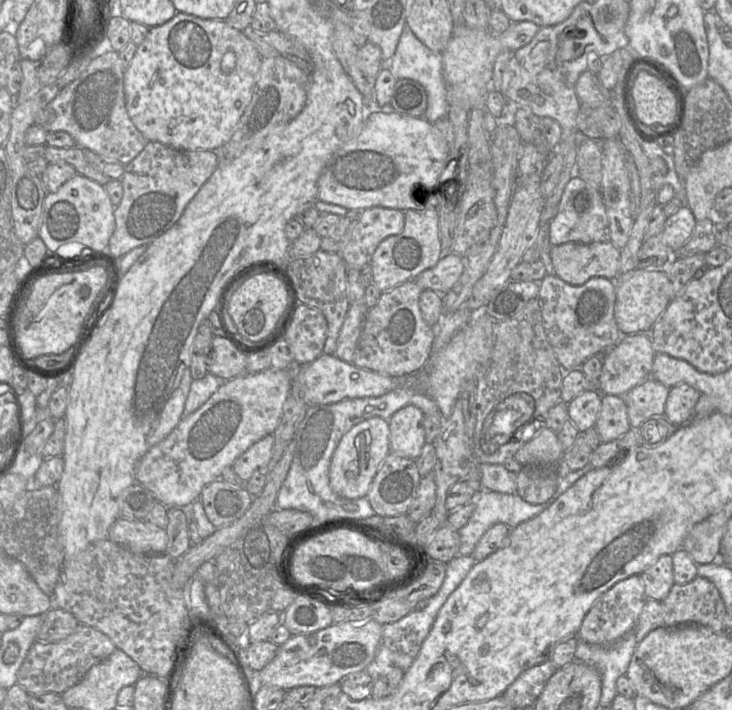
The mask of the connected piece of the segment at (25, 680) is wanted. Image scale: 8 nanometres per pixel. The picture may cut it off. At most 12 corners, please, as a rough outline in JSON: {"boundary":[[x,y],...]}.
{"boundary":[[79,623],[35,641],[18,670],[29,694],[61,694],[116,646]]}

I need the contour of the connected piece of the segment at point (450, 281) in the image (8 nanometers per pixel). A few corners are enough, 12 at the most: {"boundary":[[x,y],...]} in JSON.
{"boundary":[[448,254],[413,280],[443,295],[458,281],[463,256]]}

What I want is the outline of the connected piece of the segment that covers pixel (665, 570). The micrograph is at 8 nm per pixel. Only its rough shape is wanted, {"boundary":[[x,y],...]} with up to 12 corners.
{"boundary":[[662,555],[640,574],[647,599],[673,587],[673,560]]}

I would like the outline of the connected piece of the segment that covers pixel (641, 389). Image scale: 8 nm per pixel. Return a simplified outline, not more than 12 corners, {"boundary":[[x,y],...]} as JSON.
{"boundary":[[649,377],[624,394],[631,427],[663,415],[670,387]]}

